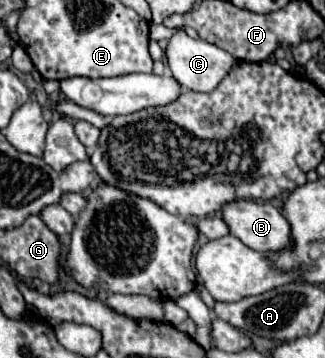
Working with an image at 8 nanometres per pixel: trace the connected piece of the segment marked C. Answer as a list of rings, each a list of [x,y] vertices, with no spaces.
[[[178,31],[172,35],[172,39],[168,41],[166,47],[166,61],[168,67],[172,71],[172,77],[190,91],[202,91],[202,93],[210,93],[218,87],[218,83],[226,77],[226,73],[236,65],[234,57],[230,57],[230,53],[226,53],[224,49],[206,43],[206,41],[196,41],[190,39],[184,31]]]

